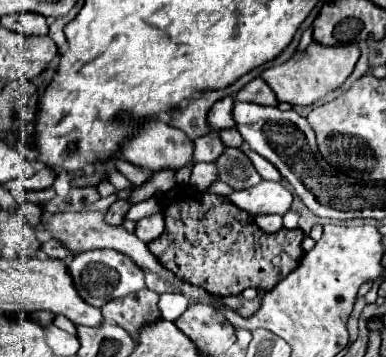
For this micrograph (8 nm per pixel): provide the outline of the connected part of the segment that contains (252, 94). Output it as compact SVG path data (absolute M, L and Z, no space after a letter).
M255 77L253 81L249 81L235 95L235 101L247 101L247 103L257 103L257 105L277 105L275 93L269 89L269 85L261 77Z

